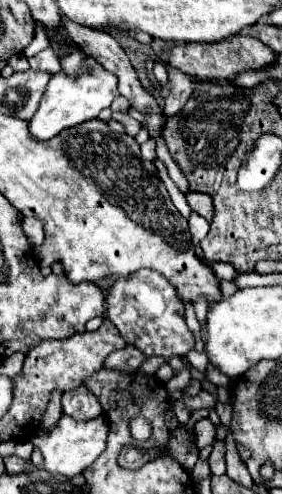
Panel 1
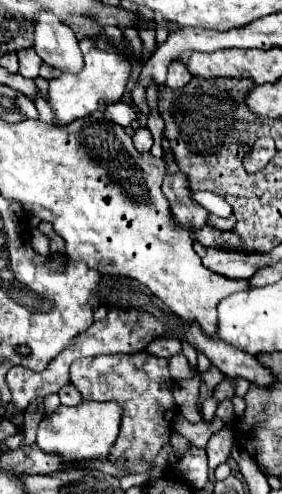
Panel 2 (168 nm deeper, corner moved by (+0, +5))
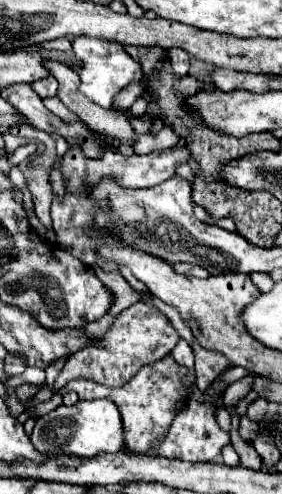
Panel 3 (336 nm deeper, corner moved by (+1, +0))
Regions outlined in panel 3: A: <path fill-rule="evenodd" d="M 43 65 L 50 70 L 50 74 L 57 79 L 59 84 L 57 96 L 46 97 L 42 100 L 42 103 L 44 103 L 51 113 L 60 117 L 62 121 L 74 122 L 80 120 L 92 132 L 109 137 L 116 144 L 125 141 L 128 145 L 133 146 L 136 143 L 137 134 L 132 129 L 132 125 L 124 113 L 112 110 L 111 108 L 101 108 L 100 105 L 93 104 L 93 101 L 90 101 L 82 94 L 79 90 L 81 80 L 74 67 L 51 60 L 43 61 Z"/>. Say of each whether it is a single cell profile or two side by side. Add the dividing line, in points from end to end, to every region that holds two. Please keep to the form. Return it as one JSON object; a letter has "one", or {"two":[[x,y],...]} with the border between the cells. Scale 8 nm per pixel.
{"A":{"two":[[57,95],[59,100],[79,119]]}}

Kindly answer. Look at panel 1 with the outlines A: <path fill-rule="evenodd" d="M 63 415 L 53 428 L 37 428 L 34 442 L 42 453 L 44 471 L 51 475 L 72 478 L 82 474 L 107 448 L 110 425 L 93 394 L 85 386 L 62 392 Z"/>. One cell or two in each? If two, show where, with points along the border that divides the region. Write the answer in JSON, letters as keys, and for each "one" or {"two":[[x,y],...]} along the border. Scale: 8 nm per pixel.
{"A":{"two":[[63,414],[68,414],[78,420],[88,420],[102,414]]}}

